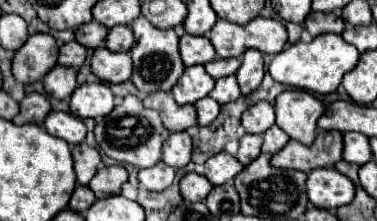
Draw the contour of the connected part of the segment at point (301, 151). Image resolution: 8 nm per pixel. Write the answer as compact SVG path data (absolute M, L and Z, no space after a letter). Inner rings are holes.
M337 130L319 132L311 146L297 140L289 140L287 146L273 154L271 164L275 168L293 168L301 172L311 172L315 168L331 168L343 158L343 134ZM329 140L329 144L327 144Z

